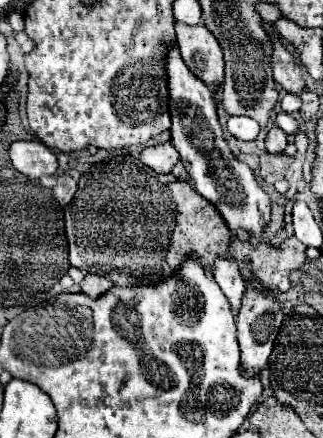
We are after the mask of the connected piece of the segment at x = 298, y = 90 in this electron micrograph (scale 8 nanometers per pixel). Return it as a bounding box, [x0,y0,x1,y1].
[264,23,306,95]

